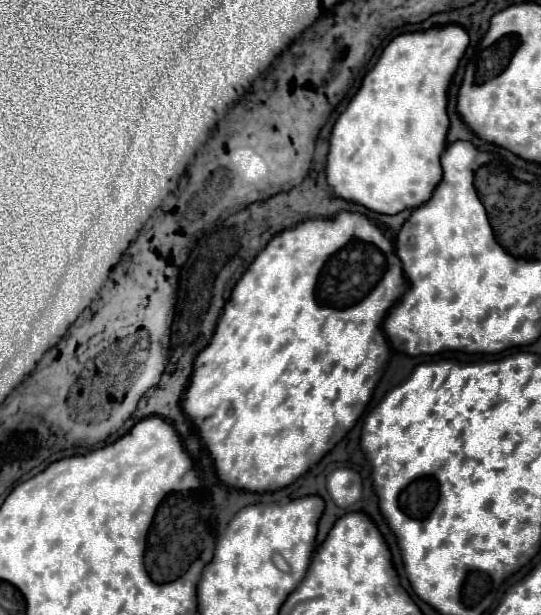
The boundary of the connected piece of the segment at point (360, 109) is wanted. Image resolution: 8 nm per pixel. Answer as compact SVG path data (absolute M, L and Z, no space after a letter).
M458 25L434 27L422 33L404 33L386 45L378 63L364 75L358 93L332 127L326 181L332 187L334 197L386 215L422 207L432 197L442 179L440 155L446 147L450 125L446 113L446 89L466 47L468 33Z

